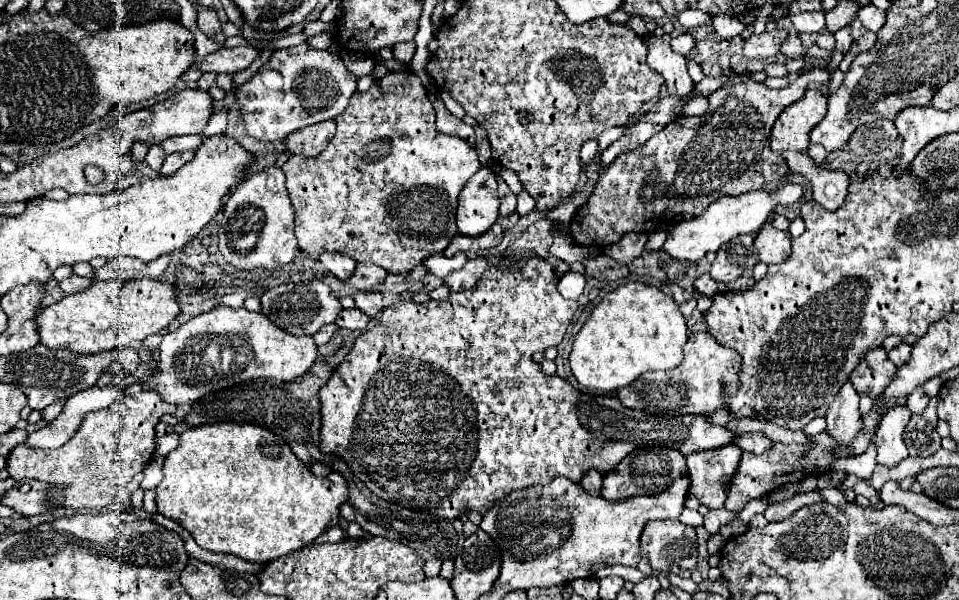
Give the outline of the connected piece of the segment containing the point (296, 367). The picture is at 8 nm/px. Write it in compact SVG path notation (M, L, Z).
M215 306L181 324L179 330L167 332L159 350L161 358L157 372L145 380L145 388L155 390L163 402L177 406L195 404L213 390L229 388L229 380L295 380L303 376L317 358L317 346L311 336L287 334L263 314L229 306Z

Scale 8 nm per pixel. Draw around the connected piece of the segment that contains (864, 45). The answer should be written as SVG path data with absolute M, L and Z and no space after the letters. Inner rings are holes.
M865 32L861 38L857 38L857 40L851 44L851 48L849 48L849 52L845 54L845 58L841 60L839 70L841 70L841 72L847 72L847 70L849 70L849 64L855 60L855 56L871 50L873 44L875 44L875 34L873 34L873 32Z

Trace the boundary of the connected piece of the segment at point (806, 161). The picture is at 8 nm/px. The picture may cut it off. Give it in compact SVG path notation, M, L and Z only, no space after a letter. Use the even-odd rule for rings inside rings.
M783 152L789 168L803 174L813 188L813 200L827 210L837 210L847 194L849 176L843 170L823 170L813 164L809 154L791 154Z

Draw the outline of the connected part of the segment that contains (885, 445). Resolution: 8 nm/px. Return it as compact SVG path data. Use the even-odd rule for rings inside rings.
M897 406L889 410L877 430L877 464L885 468L895 468L903 458L907 458L907 446L903 442L903 430L911 418L909 408Z

